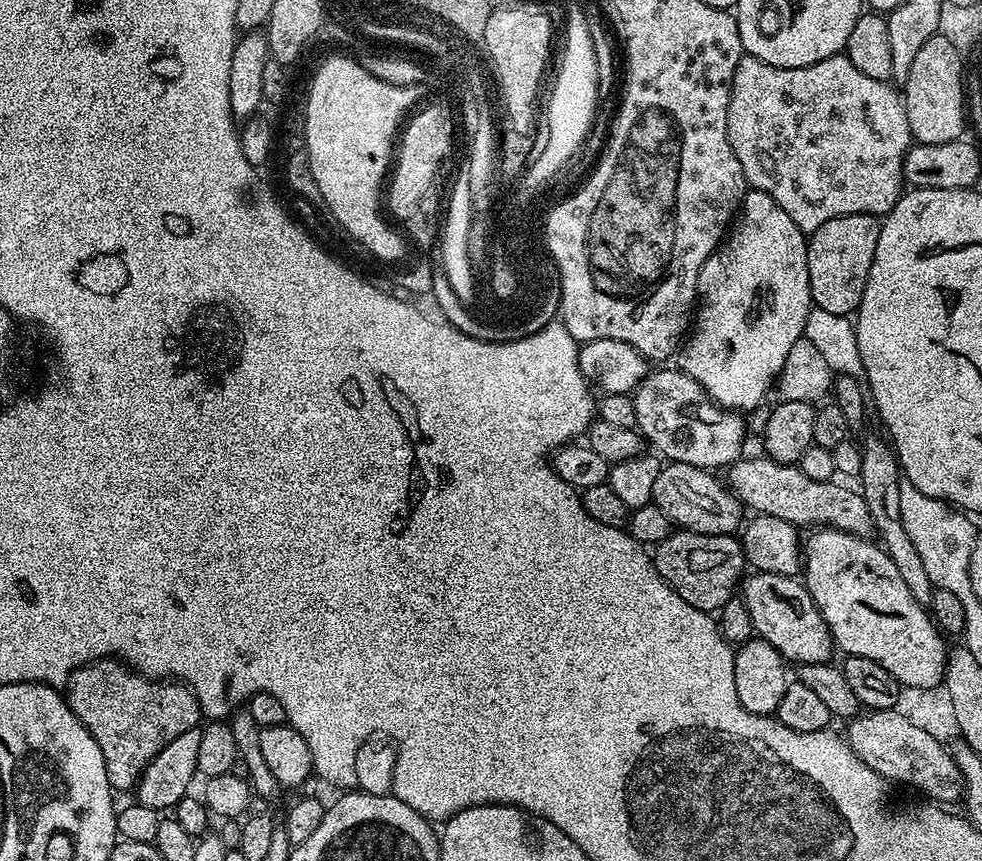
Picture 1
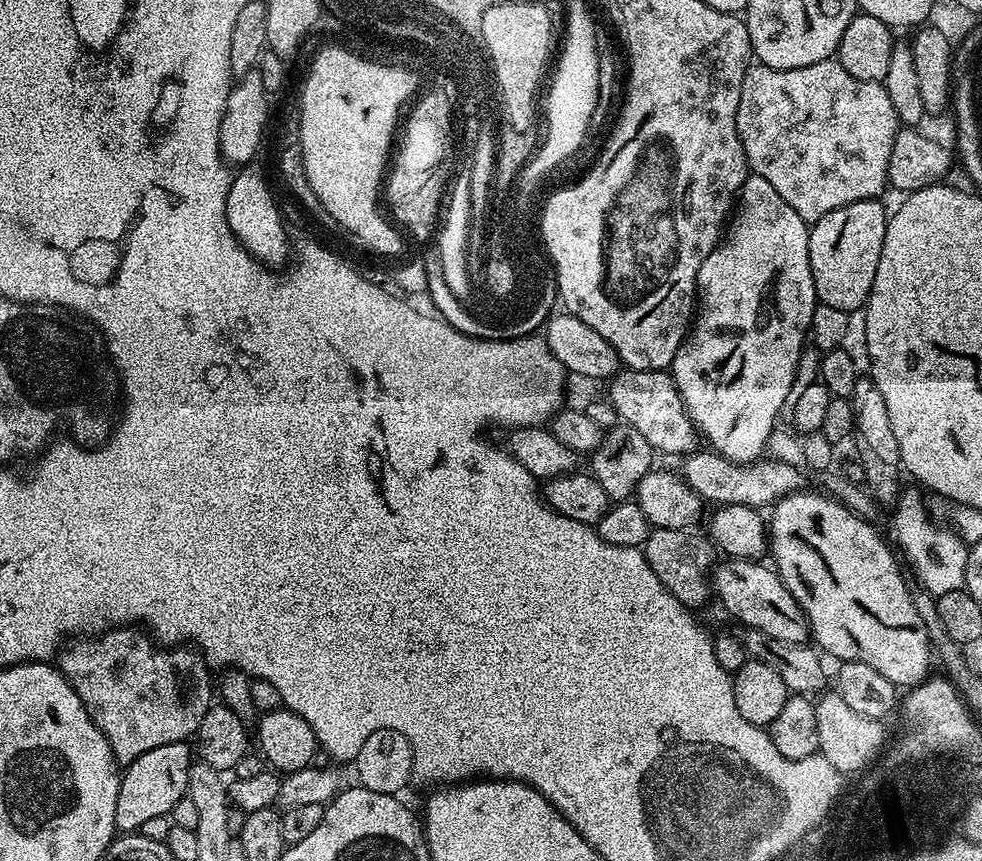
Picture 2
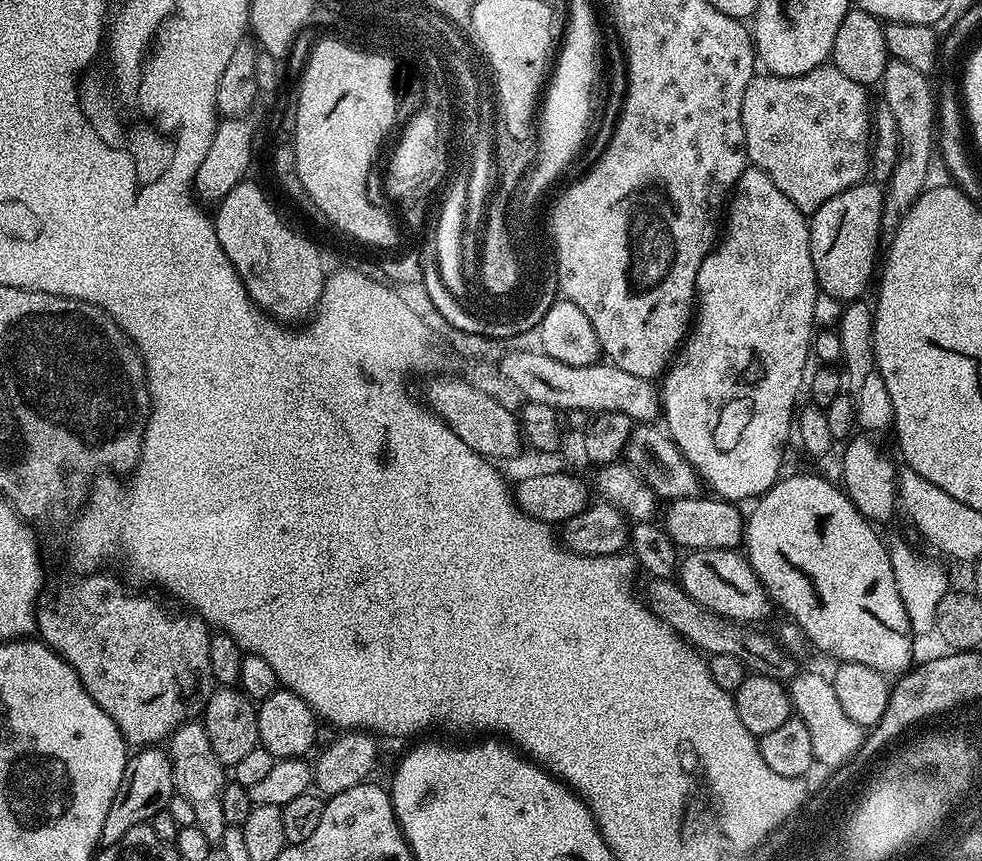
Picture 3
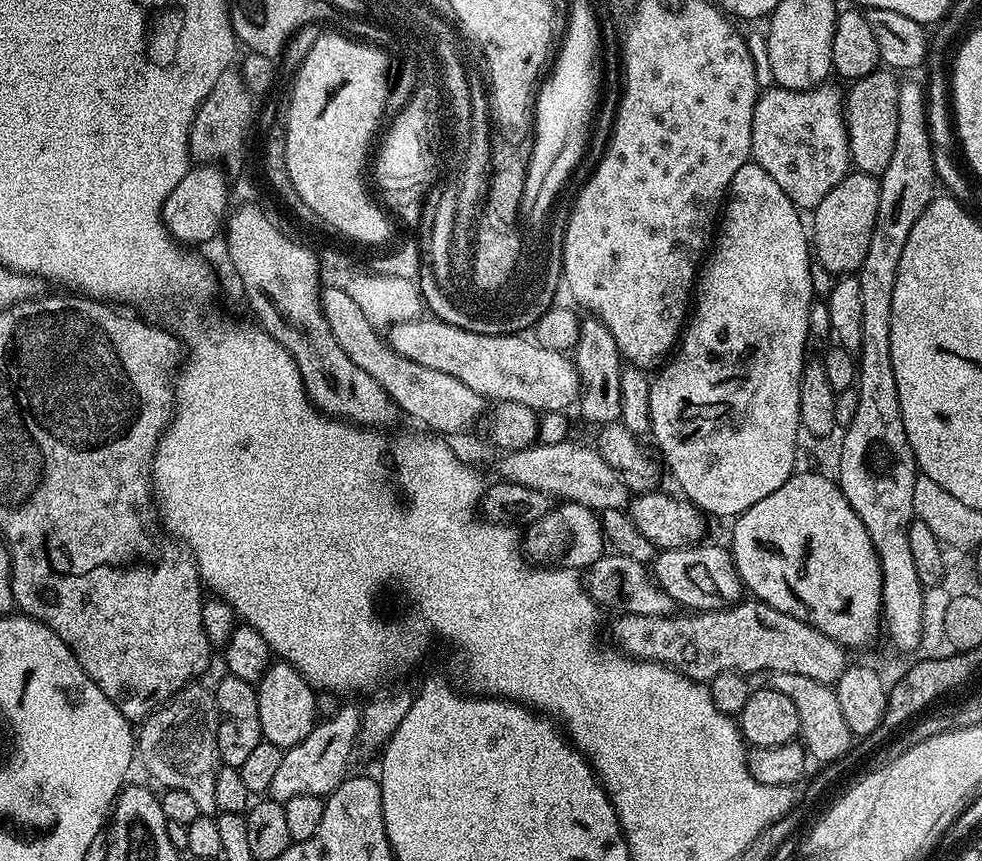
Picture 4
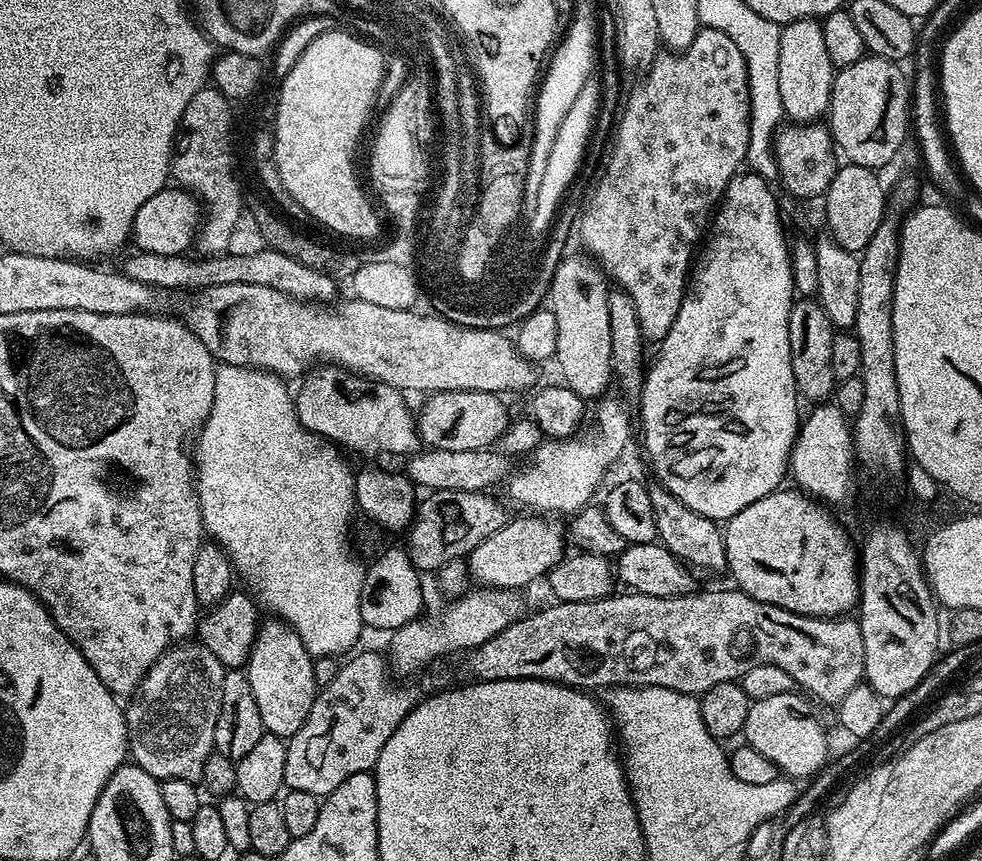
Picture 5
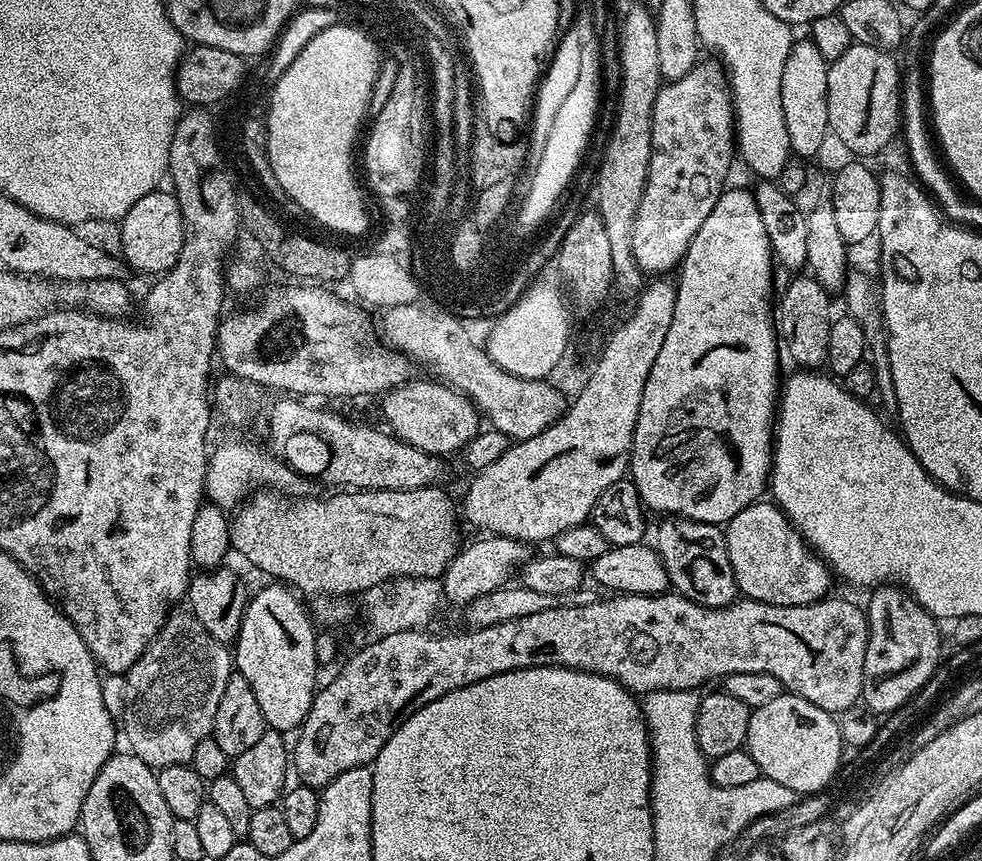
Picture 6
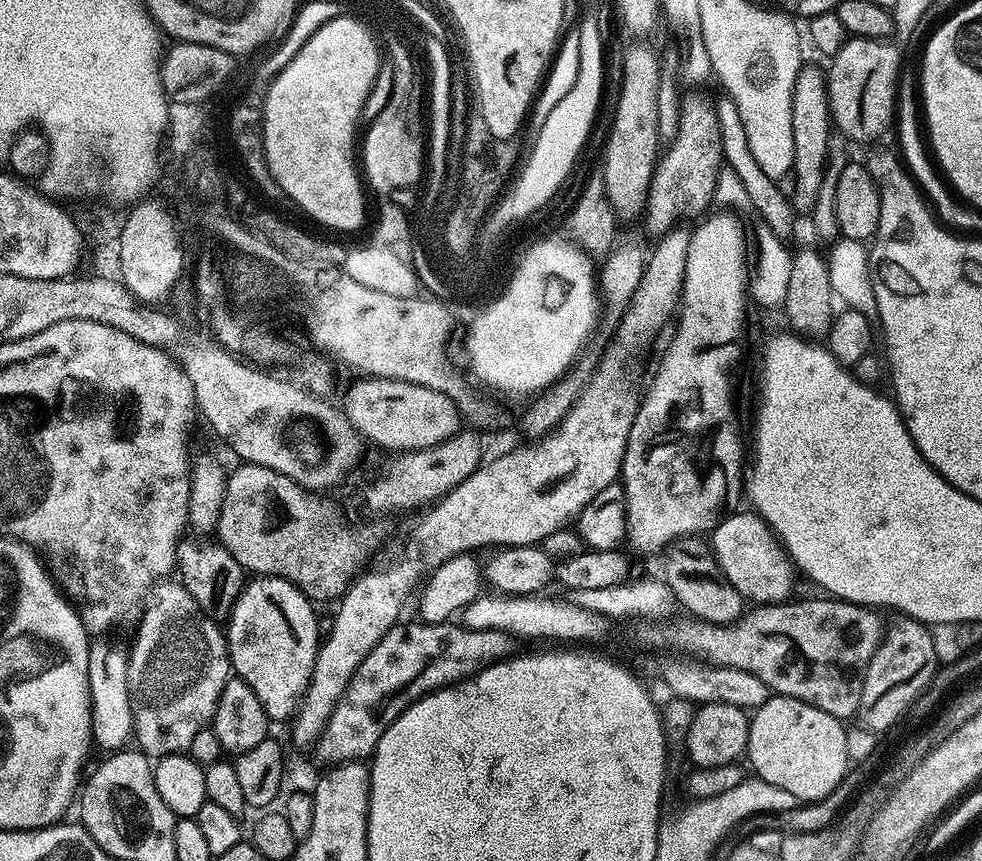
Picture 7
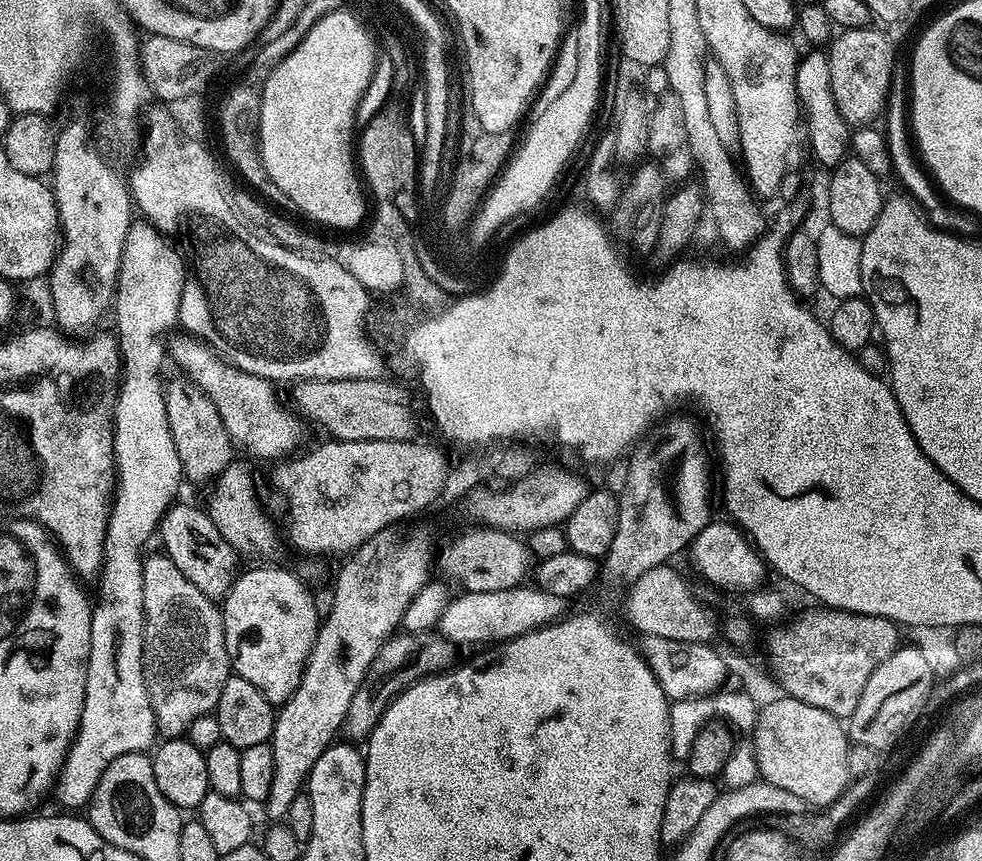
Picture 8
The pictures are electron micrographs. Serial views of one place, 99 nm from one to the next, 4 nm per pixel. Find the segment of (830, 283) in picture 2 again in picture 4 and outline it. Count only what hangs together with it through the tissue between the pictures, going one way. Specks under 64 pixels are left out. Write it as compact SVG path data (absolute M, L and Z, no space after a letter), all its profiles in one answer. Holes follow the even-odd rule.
M849 171L811 213L810 244L815 259L820 260L826 270L833 274L856 274L860 271L878 215L879 186L877 177Z

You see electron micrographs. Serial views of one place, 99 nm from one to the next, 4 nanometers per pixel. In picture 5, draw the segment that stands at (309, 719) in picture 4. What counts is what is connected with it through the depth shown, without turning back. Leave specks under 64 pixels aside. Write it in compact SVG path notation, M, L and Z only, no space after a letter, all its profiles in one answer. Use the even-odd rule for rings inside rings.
M276 618L269 624L261 623L246 671L250 690L254 690L254 702L258 702L258 714L262 714L265 733L290 738L302 730L318 691L313 661L314 657L306 650L302 638L298 638L288 624Z

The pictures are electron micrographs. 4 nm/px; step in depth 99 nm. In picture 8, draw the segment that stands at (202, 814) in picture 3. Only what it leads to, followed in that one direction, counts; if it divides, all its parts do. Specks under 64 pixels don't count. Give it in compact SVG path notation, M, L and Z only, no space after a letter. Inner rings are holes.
M163 551L145 555L142 566L144 599L144 674L156 714L159 735L180 738L190 722L215 713L222 686L233 675L228 661L224 618L217 601L211 600Z

